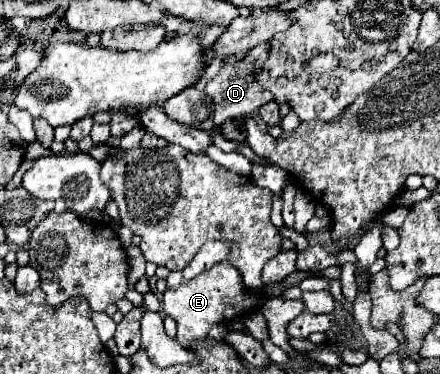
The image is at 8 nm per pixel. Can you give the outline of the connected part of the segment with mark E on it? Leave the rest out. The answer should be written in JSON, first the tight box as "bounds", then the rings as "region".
{"bounds":[162,262,260,348],"region":[[[220,262],[214,264],[210,270],[204,270],[202,274],[190,278],[190,280],[182,280],[176,290],[166,290],[162,294],[162,306],[164,312],[168,316],[172,316],[178,324],[178,336],[176,340],[186,348],[192,340],[202,340],[208,334],[208,328],[212,324],[218,322],[230,322],[236,318],[246,318],[252,312],[260,310],[258,306],[258,294],[250,292],[244,282],[242,276],[236,268],[232,268],[228,262]]]}

